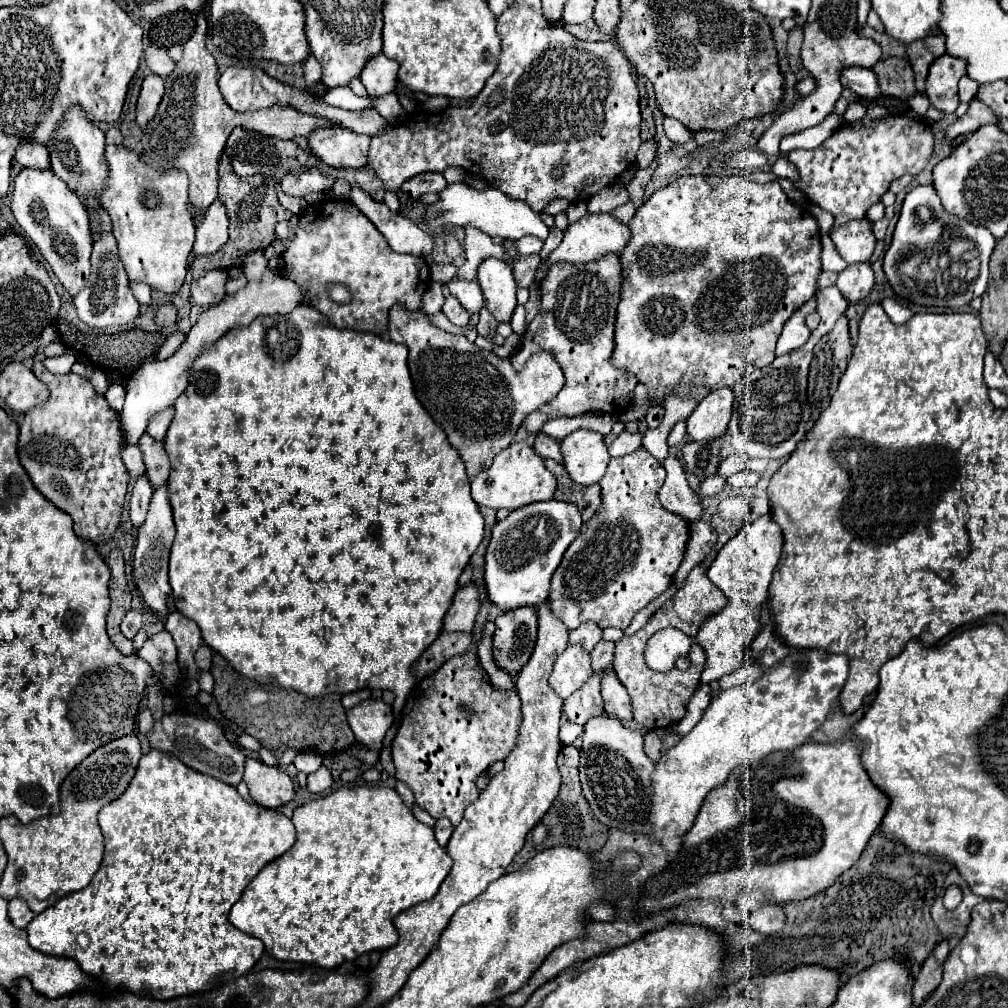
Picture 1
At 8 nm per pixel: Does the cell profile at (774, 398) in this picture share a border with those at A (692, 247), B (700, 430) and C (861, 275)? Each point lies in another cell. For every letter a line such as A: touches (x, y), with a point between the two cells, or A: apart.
A: touches (754, 371)
B: touches (732, 407)
C: touches (840, 290)

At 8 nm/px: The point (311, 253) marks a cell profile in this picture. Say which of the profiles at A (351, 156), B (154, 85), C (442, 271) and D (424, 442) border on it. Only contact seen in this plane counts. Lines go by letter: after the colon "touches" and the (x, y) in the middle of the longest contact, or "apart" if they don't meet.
A: apart
B: apart
C: touches (428, 273)
D: touches (338, 327)

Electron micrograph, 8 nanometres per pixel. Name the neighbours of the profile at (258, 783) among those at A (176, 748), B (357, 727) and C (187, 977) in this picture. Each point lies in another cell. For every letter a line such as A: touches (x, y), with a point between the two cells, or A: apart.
A: touches (244, 768)
B: apart
C: touches (265, 807)

